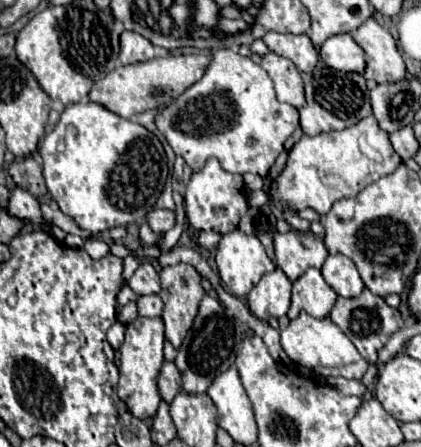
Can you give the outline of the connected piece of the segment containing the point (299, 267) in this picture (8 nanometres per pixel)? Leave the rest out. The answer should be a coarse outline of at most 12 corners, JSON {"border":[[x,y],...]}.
{"border":[[314,232],[274,236],[276,266],[294,282],[328,250]]}

